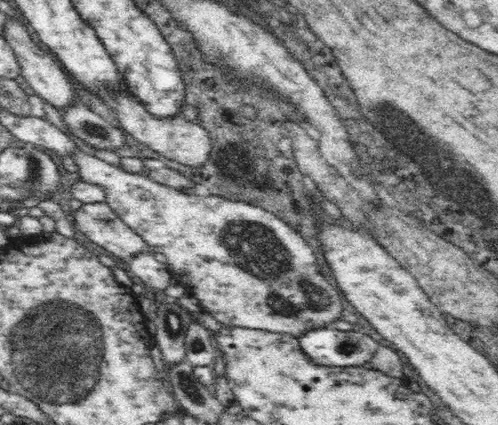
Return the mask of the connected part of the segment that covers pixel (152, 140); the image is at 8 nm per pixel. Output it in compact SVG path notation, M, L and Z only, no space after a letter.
M124 94L118 96L116 102L120 102L118 118L120 118L124 132L128 132L140 144L146 144L150 150L158 152L160 156L166 156L166 158L176 160L190 168L198 168L208 162L210 152L212 152L212 140L210 140L208 130L204 126L200 126L198 122L186 122L182 114L168 118L168 120L158 120L152 114L148 114L148 110L140 102L134 102L130 96L124 96Z

